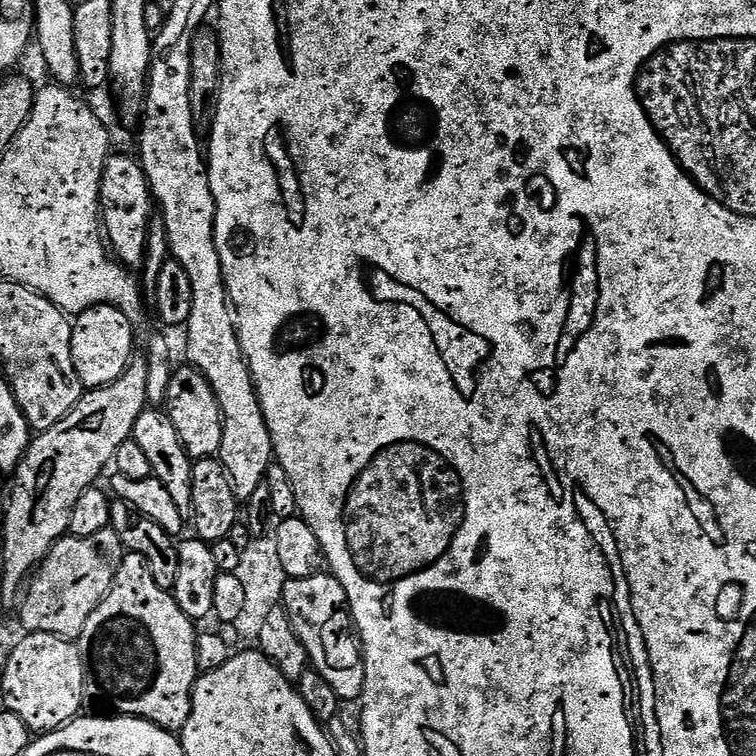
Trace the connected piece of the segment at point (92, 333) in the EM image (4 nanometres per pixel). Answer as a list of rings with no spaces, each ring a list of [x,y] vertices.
[[[109,304],[94,306],[90,310],[80,313],[75,317],[72,326],[72,357],[74,358],[74,370],[78,370],[78,378],[84,383],[85,389],[101,388],[110,382],[114,382],[134,359],[132,353],[132,335],[134,329],[126,314]]]

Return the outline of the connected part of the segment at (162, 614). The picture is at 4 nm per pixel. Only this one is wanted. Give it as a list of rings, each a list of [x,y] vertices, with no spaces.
[[[128,552],[120,563],[112,588],[94,614],[90,614],[90,622],[86,622],[78,637],[78,647],[84,655],[87,695],[109,704],[113,713],[136,716],[173,734],[179,733],[192,713],[192,691],[202,672],[196,653],[196,628],[193,620],[182,614],[175,595],[154,582],[154,574],[150,574],[146,558],[142,558],[142,554]]]

